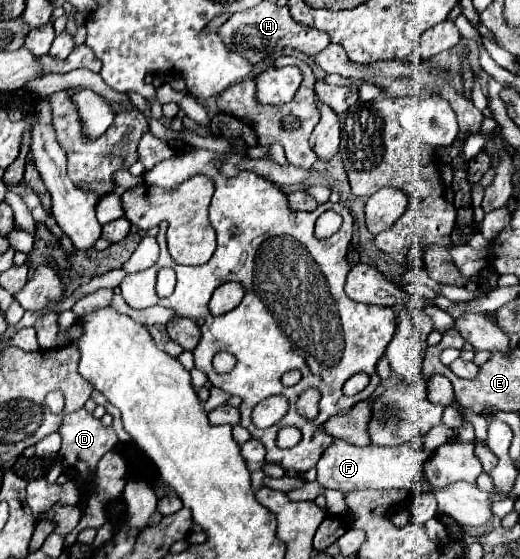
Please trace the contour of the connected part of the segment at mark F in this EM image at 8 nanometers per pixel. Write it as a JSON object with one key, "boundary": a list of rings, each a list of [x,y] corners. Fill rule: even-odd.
{"boundary":[[[440,424],[428,438],[414,438],[404,446],[392,446],[392,448],[380,448],[380,446],[354,446],[350,442],[342,442],[340,438],[334,438],[332,446],[328,446],[316,466],[318,470],[318,482],[324,488],[350,492],[360,488],[408,488],[416,490],[416,478],[422,470],[422,464],[426,462],[428,454],[434,452],[436,446],[448,442],[454,436],[452,430],[448,430],[444,424]]]}

